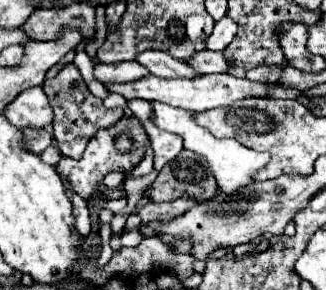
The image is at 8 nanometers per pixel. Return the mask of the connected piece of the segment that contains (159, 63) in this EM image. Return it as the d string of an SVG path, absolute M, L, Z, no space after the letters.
M145 50L135 60L139 64L143 64L153 76L161 76L161 78L197 78L197 76L201 76L187 62L171 58L169 54L163 54L161 50Z

